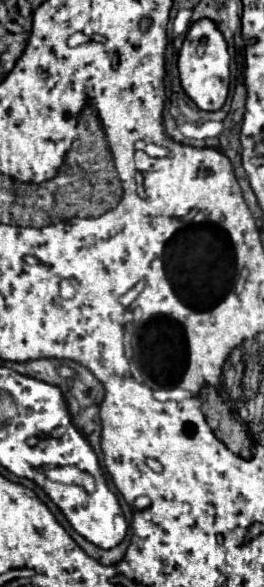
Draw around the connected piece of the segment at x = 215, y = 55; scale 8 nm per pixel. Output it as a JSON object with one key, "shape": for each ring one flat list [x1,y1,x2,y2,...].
{"shape":[[199,19,189,27,179,49,177,67,185,93,195,101,199,109,217,111,223,107,229,93,229,53,221,31,211,19]]}

